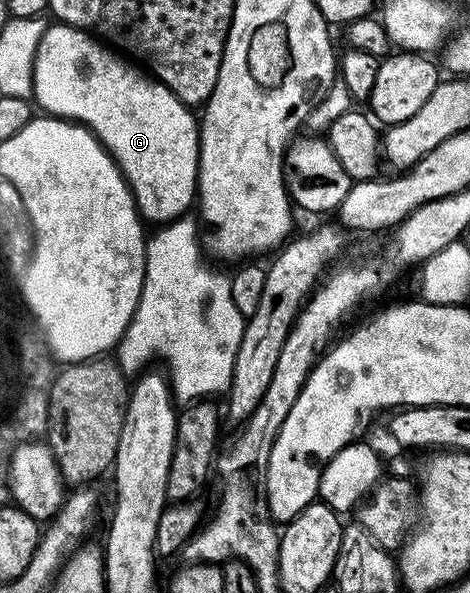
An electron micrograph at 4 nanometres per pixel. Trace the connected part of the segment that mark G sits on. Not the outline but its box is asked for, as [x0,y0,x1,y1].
[32,24,200,223]

